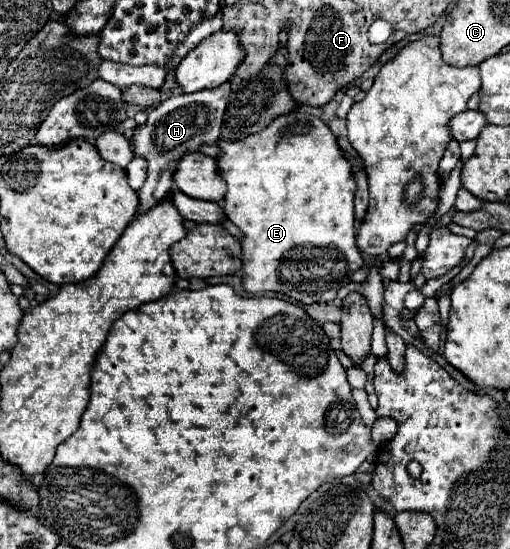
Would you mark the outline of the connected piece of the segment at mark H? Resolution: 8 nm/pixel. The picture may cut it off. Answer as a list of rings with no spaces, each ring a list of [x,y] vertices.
[[[223,83],[213,89],[201,89],[197,93],[187,93],[187,95],[173,95],[165,99],[159,107],[149,111],[149,119],[145,125],[137,127],[133,133],[133,151],[141,157],[147,159],[149,169],[147,169],[147,181],[139,189],[139,213],[147,213],[151,207],[155,207],[159,201],[163,201],[171,187],[173,187],[173,169],[177,165],[177,159],[183,153],[197,151],[203,143],[213,145],[219,139],[221,123],[223,123],[223,113],[227,107],[227,97],[231,89],[229,83]]]

